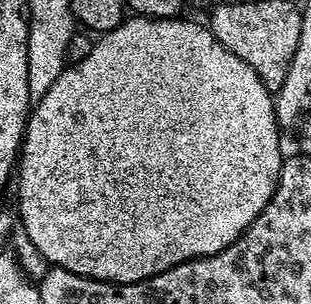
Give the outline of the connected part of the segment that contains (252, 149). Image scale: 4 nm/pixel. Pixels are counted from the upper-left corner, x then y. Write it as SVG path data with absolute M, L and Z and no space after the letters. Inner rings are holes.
M127 16L117 28L106 31L100 38L84 59L72 61L61 72L61 76L53 80L49 92L45 92L45 96L41 96L32 105L17 159L17 218L23 222L29 240L36 245L37 252L51 266L60 266L86 278L96 278L99 282L140 282L177 264L189 262L192 258L213 256L229 248L229 244L240 238L249 228L249 224L253 224L253 220L261 216L265 204L269 204L279 183L285 151L279 147L281 127L275 118L272 91L261 84L257 72L253 72L253 68L249 68L245 60L237 60L237 56L233 56L229 48L222 46L204 23L202 26L199 22L190 22L187 16Z

